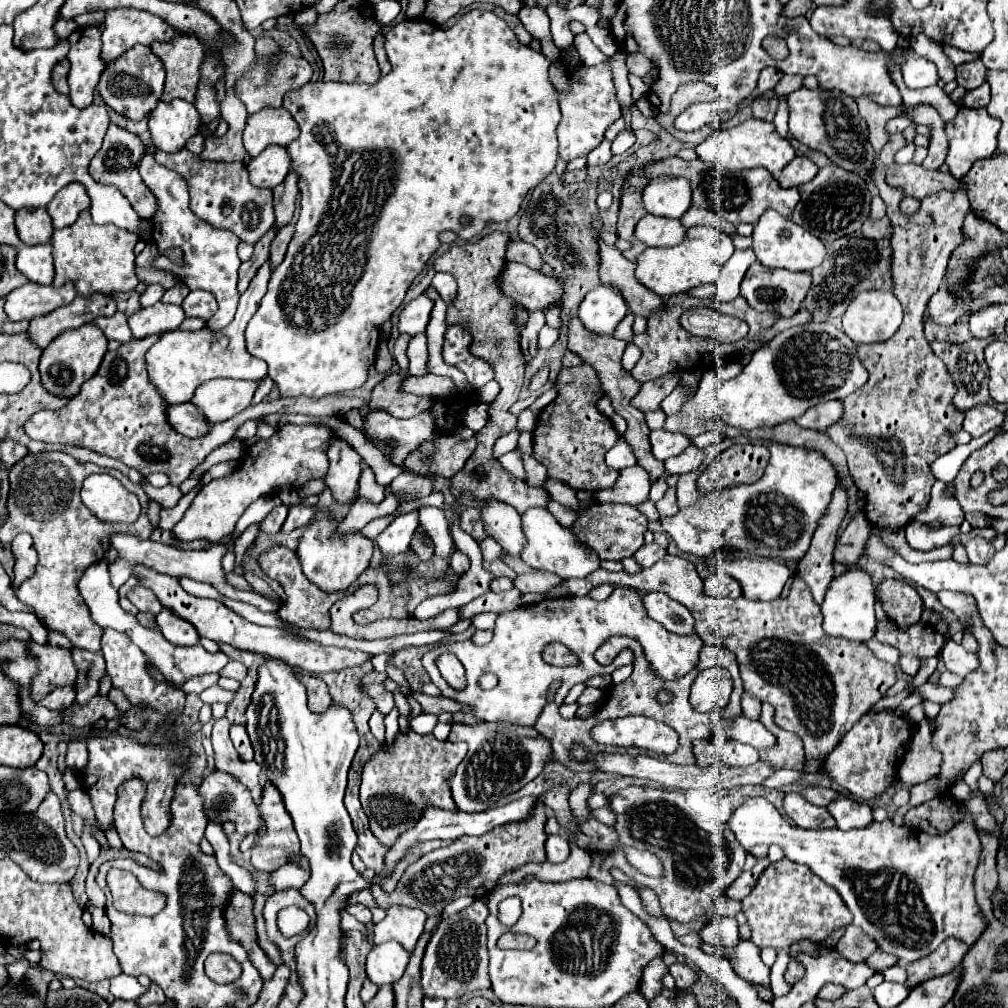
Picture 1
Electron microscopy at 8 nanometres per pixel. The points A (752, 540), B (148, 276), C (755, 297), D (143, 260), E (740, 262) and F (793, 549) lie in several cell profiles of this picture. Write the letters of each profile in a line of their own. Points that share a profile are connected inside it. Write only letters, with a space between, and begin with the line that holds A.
A F
B D
C
E

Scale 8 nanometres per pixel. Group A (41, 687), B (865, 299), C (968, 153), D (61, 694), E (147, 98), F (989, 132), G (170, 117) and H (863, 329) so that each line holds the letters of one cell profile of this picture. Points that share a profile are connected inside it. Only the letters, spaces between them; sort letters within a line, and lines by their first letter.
A
B H
C F
D
E
G

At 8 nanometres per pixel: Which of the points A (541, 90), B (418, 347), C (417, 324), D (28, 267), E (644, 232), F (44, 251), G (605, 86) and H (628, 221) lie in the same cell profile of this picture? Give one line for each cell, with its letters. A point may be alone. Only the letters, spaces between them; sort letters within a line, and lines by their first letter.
A
B
C
D F
E
G
H

